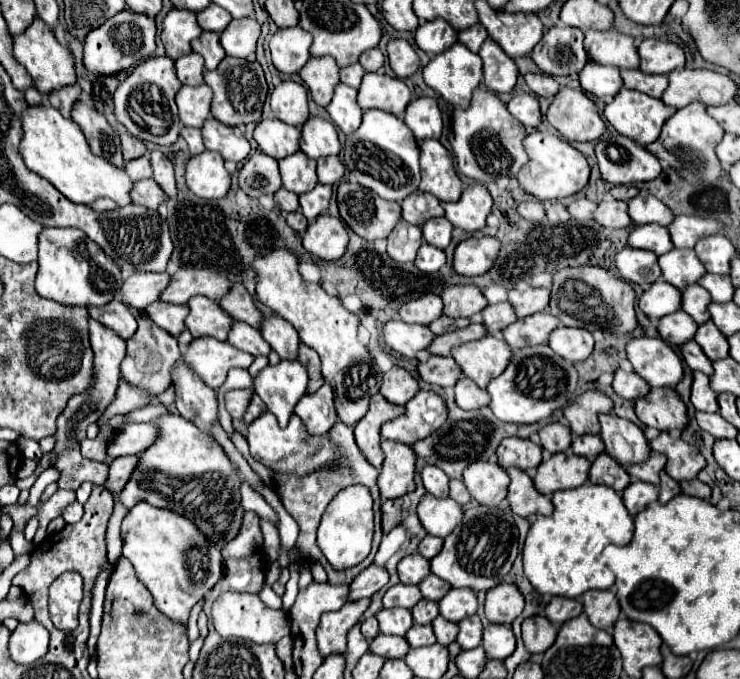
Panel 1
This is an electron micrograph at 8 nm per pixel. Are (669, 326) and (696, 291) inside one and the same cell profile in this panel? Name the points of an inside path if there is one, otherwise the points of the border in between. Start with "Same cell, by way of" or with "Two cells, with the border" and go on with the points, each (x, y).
Two cells, with the border (681, 308), (688, 315), (690, 315), (690, 317), (692, 317), (692, 319), (694, 319), (694, 321), (699, 326)

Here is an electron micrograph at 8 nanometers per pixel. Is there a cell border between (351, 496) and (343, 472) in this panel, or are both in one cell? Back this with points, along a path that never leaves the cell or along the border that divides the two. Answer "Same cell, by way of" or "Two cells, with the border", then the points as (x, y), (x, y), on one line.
Two cells, with the border (347, 570), (335, 570), (326, 557), (324, 557), (318, 545), (317, 530), (326, 507), (346, 487), (364, 484), (370, 490), (373, 499), (373, 515)

